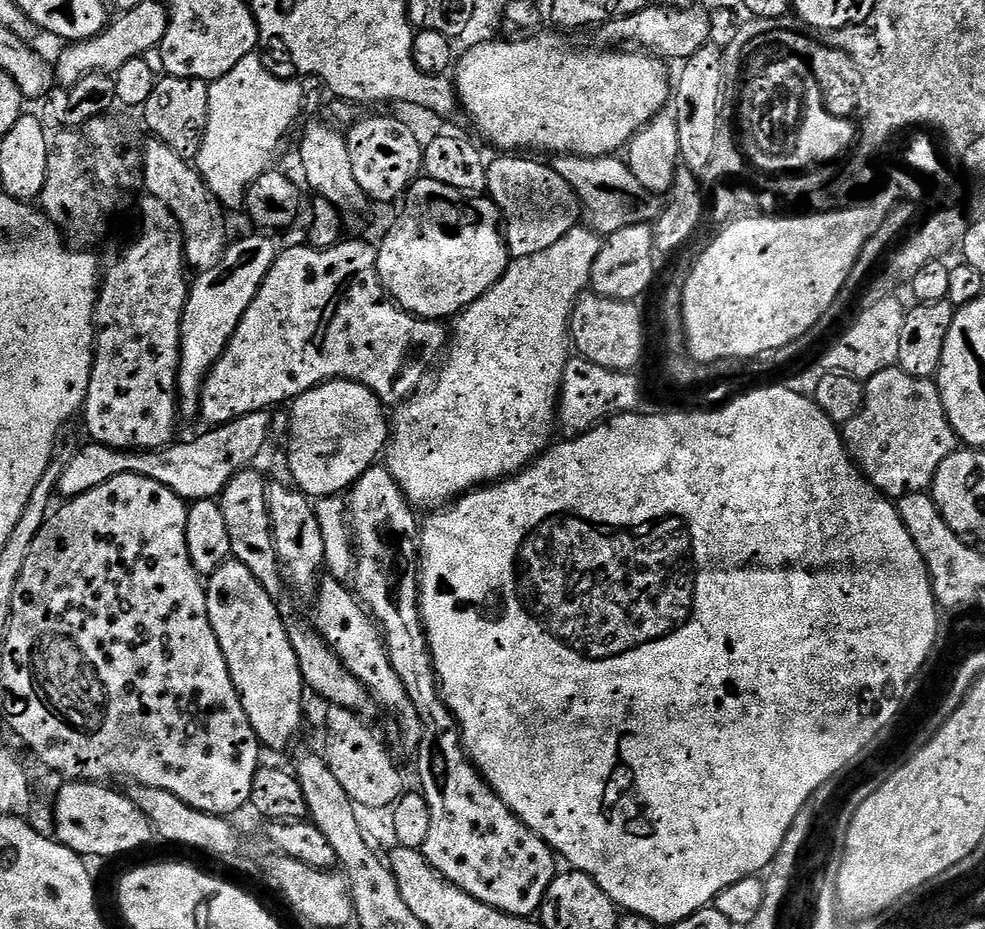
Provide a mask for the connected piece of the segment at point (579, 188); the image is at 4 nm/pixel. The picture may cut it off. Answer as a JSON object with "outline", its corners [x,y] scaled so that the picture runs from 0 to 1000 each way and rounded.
{"outline":[[[569,166],[559,173],[558,178],[578,198],[579,205],[588,215],[590,225],[596,230],[598,228],[609,240],[607,245],[610,251],[620,252],[636,243],[656,241],[663,236],[661,234],[663,208],[656,206],[652,196],[644,192],[637,175],[628,167],[578,168]]]}

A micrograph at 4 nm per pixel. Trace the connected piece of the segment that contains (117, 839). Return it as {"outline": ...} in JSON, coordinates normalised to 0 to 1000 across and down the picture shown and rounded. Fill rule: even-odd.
{"outline":[[[69,842],[64,845],[66,848],[57,857],[57,896],[56,903],[65,909],[71,915],[75,915],[83,922],[92,921],[122,921],[125,917],[134,917],[142,913],[150,903],[155,903],[154,887],[136,868],[136,863],[130,860],[125,851],[117,853],[117,847],[107,846],[102,842]]]}

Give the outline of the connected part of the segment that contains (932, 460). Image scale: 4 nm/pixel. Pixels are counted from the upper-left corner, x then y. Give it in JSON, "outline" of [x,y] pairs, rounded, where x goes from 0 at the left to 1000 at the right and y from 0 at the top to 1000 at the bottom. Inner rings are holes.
{"outline":[[[912,394],[880,409],[875,439],[855,459],[855,468],[869,503],[903,536],[942,530],[955,511],[961,491],[973,482],[973,470],[956,437],[953,418],[945,408],[925,405]]]}

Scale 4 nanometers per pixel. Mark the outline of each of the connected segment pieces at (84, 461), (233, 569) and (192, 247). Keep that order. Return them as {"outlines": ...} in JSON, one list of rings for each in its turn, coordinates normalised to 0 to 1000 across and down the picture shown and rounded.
{"outlines":[[[[271,442],[250,446],[232,456],[221,456],[212,460],[212,465],[199,469],[196,474],[176,476],[169,482],[159,482],[156,487],[139,487],[113,482],[107,478],[89,476],[73,492],[68,492],[63,508],[60,533],[66,539],[76,534],[112,519],[112,515],[126,512],[135,508],[138,512],[147,512],[164,523],[169,523],[178,534],[188,540],[197,538],[219,538],[231,520],[248,505],[255,505],[263,493],[264,485],[272,478],[272,468],[276,465],[276,452]]],[[[232,601],[220,616],[210,621],[209,636],[213,674],[221,687],[221,695],[225,695],[225,704],[246,756],[246,764],[250,764],[250,773],[254,773],[254,781],[258,781],[258,790],[264,795],[265,802],[269,806],[277,805],[284,809],[287,805],[294,804],[296,795],[305,788],[305,778],[309,775],[309,745],[311,746],[305,714],[292,686],[289,664],[284,664],[284,659],[280,656],[281,647],[269,635],[266,626],[262,626],[262,622],[258,622],[258,618],[254,618],[254,614],[238,601]]],[[[155,146],[151,147],[146,156],[146,192],[144,196],[147,206],[150,205],[149,208],[155,214],[162,215],[177,230],[178,237],[183,243],[184,254],[187,256],[188,283],[190,285],[192,283],[198,290],[197,293],[201,295],[217,291],[228,280],[236,260],[229,245],[228,223],[223,219],[222,212],[213,206],[202,185],[192,173],[182,170],[177,161]]]]}

